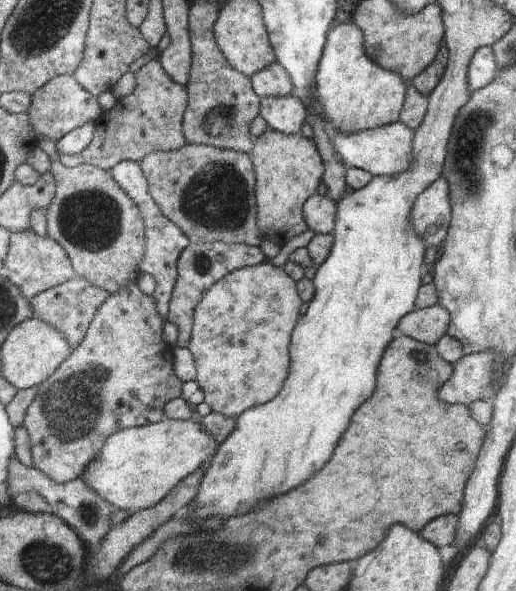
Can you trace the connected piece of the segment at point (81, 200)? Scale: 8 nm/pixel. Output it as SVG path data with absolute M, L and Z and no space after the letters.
M57 140L41 141L38 146L45 150L52 161L51 173L56 178L56 197L47 208L47 234L57 241L71 258L72 265L78 277L85 277L93 283L108 290L110 295L119 292L131 281L139 279L140 261L144 257L145 236L144 218L140 208L121 189L109 171L105 171L91 164L79 164L75 167L65 166L61 161L61 154L56 150Z

